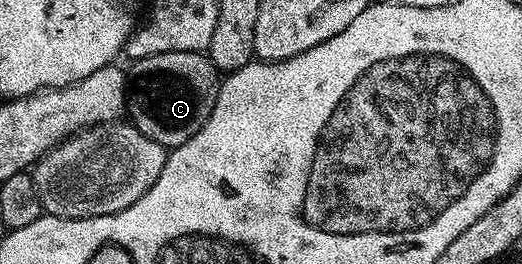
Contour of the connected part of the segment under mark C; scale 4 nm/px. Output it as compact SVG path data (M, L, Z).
M161 52L157 56L141 58L130 63L127 75L127 104L126 117L132 126L137 127L149 140L157 140L165 148L174 148L185 144L209 120L213 112L213 104L217 104L220 71L215 69L210 57L203 52Z

